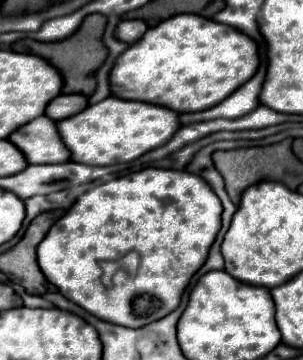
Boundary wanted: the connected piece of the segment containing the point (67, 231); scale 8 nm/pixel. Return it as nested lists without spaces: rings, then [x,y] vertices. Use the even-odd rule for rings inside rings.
[[[148,167],[82,193],[66,215],[50,227],[48,235],[38,245],[38,265],[46,279],[56,285],[66,299],[72,299],[104,321],[136,329],[166,317],[180,305],[184,289],[188,287],[192,275],[204,265],[208,249],[220,231],[220,215],[220,199],[202,177],[188,171]],[[128,251],[138,251],[140,255],[140,267],[134,279],[128,279],[128,291],[106,289],[100,283],[98,259],[122,259]]]

